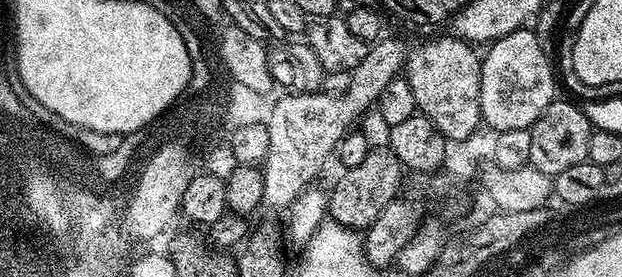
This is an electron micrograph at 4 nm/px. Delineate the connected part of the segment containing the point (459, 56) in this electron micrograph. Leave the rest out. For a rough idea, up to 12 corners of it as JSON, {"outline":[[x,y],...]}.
{"outline":[[455,35],[407,53],[417,109],[448,139],[480,119],[477,50]]}

